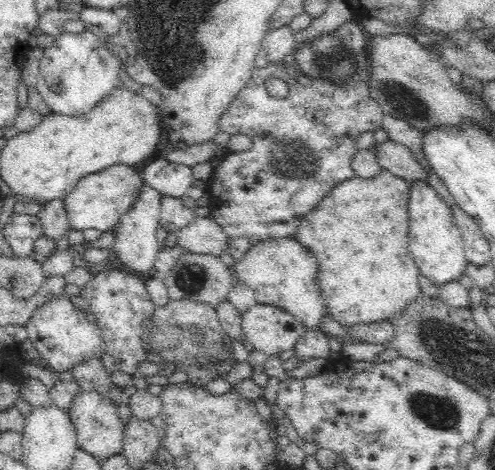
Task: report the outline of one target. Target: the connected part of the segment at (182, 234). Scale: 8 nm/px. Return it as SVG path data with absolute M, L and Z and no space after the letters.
M209 215L196 216L185 227L175 230L176 245L195 254L221 255L228 251L228 239L221 226Z

